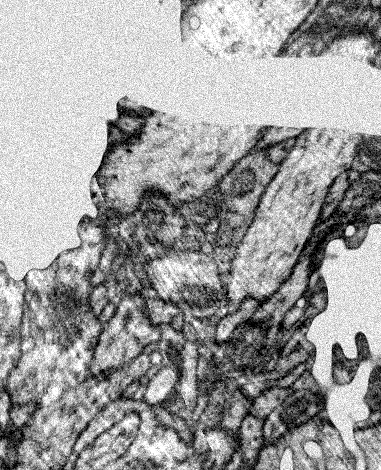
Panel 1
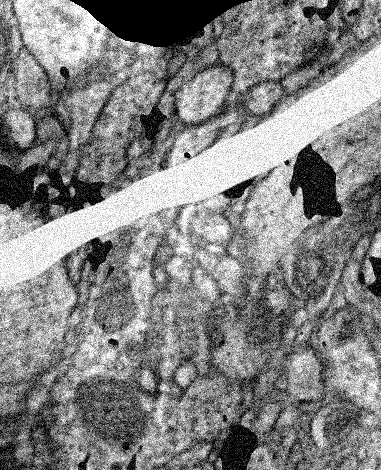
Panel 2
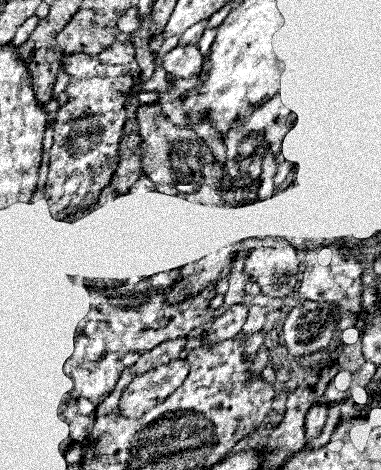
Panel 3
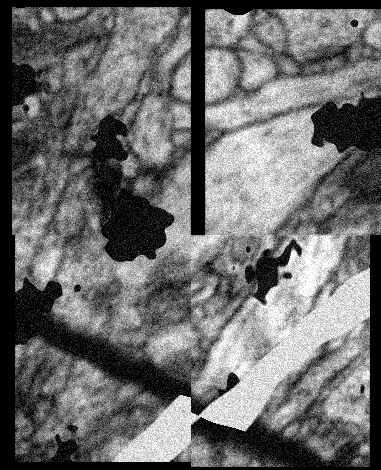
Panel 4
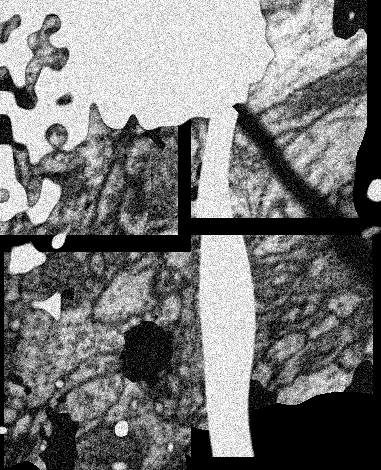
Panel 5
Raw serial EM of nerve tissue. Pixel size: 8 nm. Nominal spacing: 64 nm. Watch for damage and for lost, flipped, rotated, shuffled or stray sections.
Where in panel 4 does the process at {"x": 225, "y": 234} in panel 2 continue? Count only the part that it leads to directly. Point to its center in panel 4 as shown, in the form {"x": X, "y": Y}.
{"x": 150, "y": 135}

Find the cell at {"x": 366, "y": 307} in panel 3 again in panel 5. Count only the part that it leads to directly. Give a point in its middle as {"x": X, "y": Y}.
{"x": 343, "y": 302}

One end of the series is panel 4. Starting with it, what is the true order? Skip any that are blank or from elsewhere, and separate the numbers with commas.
4, 1, 5, 3, 2

